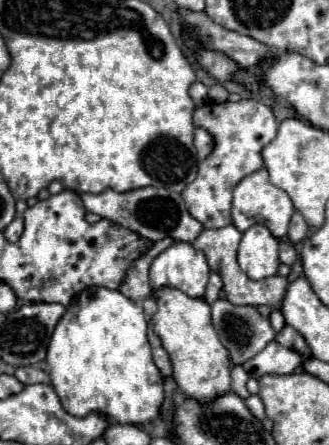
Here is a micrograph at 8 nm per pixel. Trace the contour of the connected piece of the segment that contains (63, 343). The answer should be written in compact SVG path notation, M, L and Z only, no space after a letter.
M89 287L81 291L81 295L77 295L75 303L67 307L67 313L57 323L45 361L49 365L53 389L57 391L63 407L75 417L99 413L111 423L143 425L155 421L159 415L163 405L163 377L153 361L147 341L147 317L141 305L127 299L121 291L107 287Z

